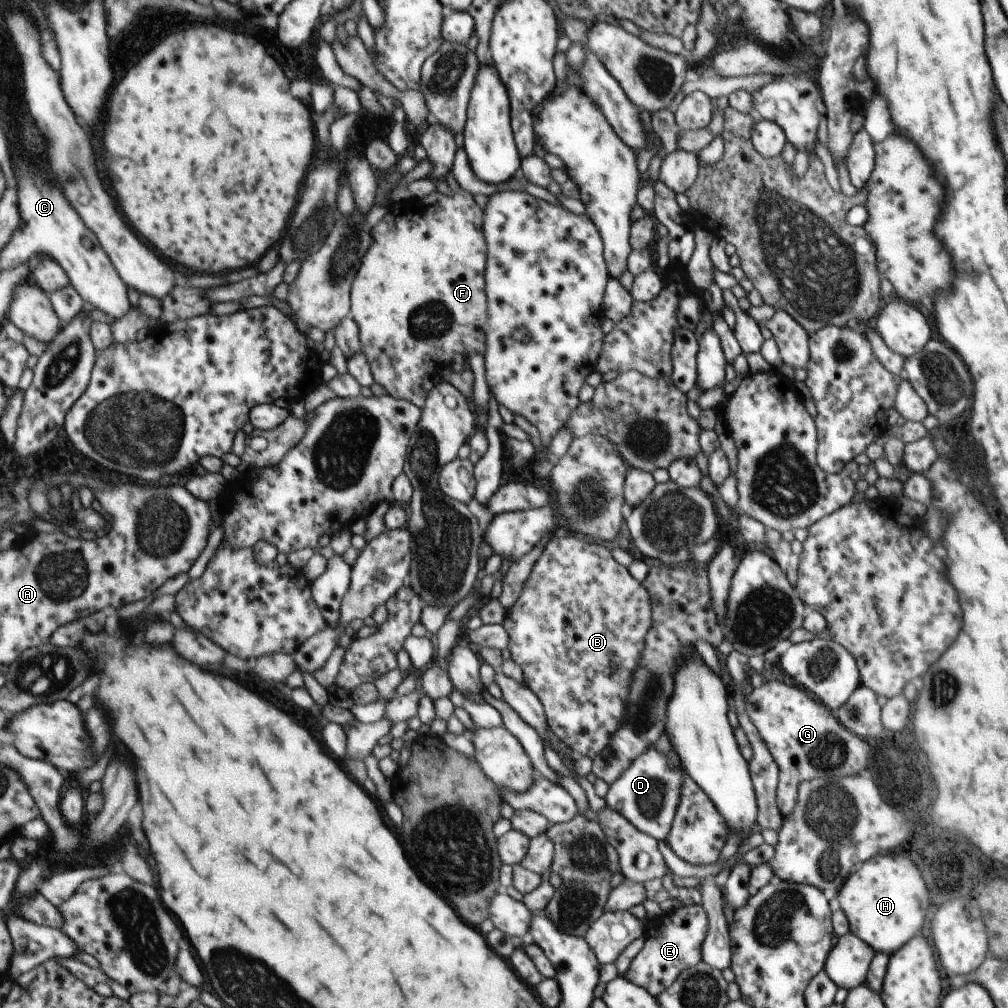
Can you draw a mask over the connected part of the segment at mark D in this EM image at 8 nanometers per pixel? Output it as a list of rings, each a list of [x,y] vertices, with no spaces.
[[[649,746],[619,774],[605,794],[605,805],[623,816],[636,830],[655,841],[665,841],[679,803],[679,790],[685,772],[672,751],[666,755]]]

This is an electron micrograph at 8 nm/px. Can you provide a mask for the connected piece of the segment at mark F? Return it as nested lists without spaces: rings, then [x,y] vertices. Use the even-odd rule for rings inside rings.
[[[462,189],[453,192],[450,196],[433,190],[423,198],[390,202],[386,209],[385,216],[370,228],[371,243],[370,246],[367,246],[366,255],[362,258],[362,263],[351,286],[350,318],[357,326],[360,352],[369,364],[372,380],[381,385],[387,395],[395,399],[405,399],[413,403],[414,406],[423,407],[427,393],[421,390],[421,386],[419,386],[421,380],[437,376],[435,372],[443,370],[445,368],[443,364],[449,364],[455,354],[475,352],[482,355],[485,350],[487,312],[485,312],[485,294],[483,294],[483,266],[485,266],[485,242],[483,242],[483,234],[481,234],[483,214],[481,214],[481,208],[473,202],[471,194]]]

